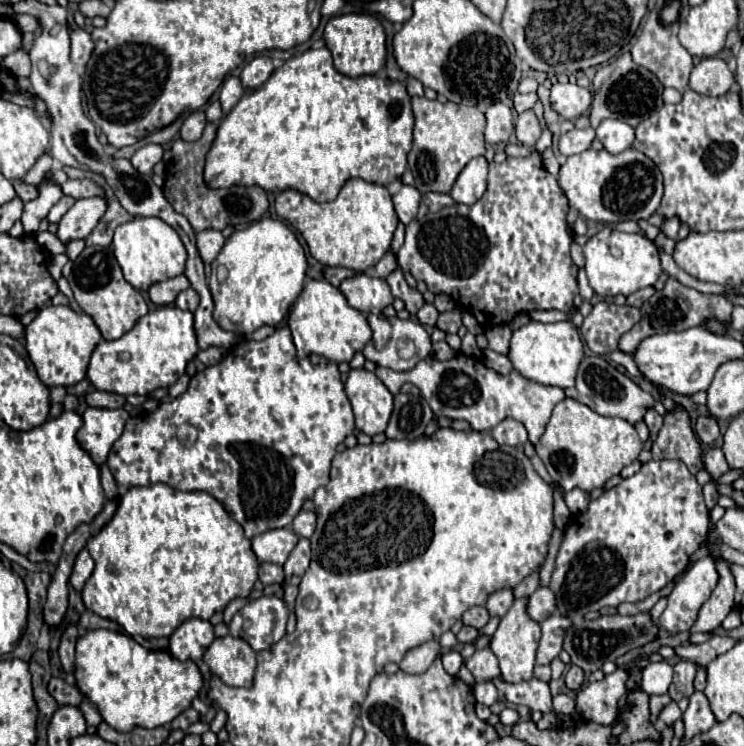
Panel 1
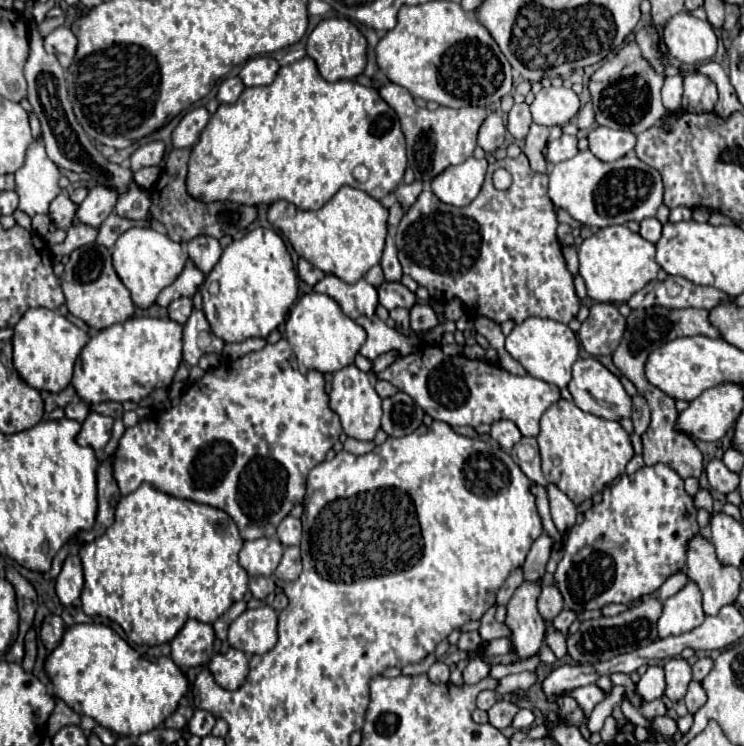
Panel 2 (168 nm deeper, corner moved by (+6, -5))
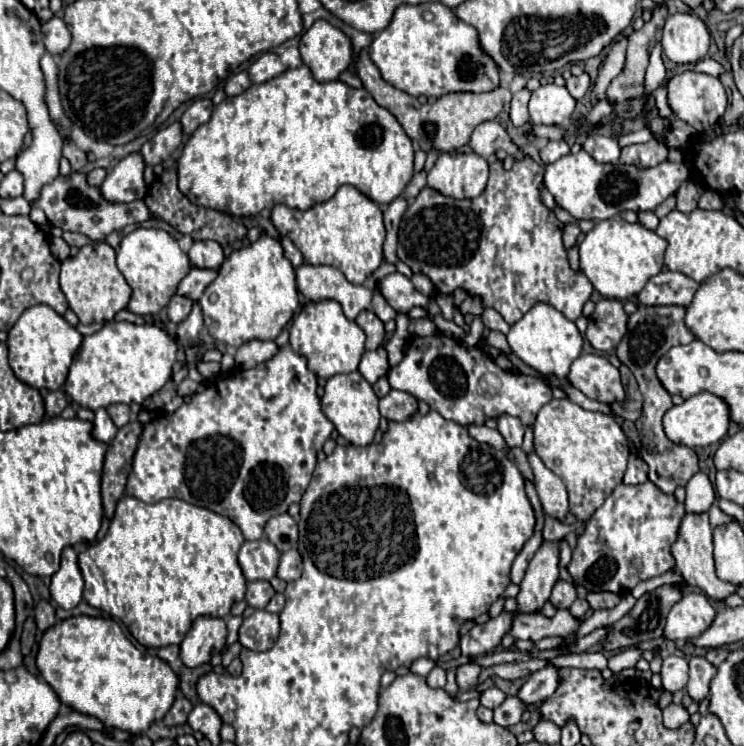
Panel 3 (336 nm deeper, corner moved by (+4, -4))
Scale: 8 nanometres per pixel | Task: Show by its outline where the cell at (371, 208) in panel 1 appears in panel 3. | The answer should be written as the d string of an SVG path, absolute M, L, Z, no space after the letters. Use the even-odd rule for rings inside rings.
M341 186L337 194L321 204L315 204L307 212L291 210L285 204L273 208L271 220L281 236L289 236L301 250L305 262L319 266L339 268L351 284L363 284L383 262L383 240L385 224L383 212L377 202L367 198L355 186Z

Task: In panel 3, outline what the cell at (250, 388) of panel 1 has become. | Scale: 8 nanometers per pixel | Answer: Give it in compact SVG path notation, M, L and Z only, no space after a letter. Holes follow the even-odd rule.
M281 346L279 352L273 358L269 358L267 362L261 362L255 368L249 368L249 370L233 370L233 372L227 372L227 374L219 374L219 376L215 376L213 380L207 382L203 392L193 394L191 400L181 404L173 414L165 414L161 418L155 418L151 422L147 422L143 426L139 446L137 446L135 456L133 456L133 468L129 472L129 476L127 476L125 492L129 496L133 496L133 498L143 500L143 502L159 502L163 498L181 498L181 500L185 500L189 504L209 508L209 510L213 510L217 514L223 514L223 516L231 518L241 528L245 540L259 540L265 534L265 524L267 524L269 518L273 518L277 514L285 514L287 508L293 502L301 500L303 492L307 490L307 486L311 482L313 470L315 470L317 452L331 438L333 430L335 430L335 426L329 422L329 418L321 410L321 402L319 402L319 396L317 396L317 376L315 376L315 372L311 372L305 366L303 356L295 354L289 346Z

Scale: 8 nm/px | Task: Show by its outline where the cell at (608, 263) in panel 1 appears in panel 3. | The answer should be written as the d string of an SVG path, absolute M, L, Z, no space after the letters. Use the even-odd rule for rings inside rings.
M619 216L601 220L595 222L593 230L587 232L585 240L579 244L581 270L603 298L631 300L643 290L651 276L661 272L665 248L667 242L641 224L629 224Z

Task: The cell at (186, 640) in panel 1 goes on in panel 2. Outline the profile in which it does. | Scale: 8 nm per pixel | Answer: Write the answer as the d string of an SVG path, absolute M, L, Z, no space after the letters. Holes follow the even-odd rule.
M189 619L171 641L171 659L179 667L207 665L213 655L213 625Z

